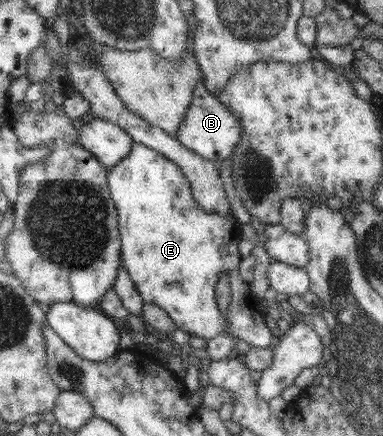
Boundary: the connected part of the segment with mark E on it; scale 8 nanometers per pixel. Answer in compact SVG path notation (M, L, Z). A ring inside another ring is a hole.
M133 142L132 152L128 157L125 157L112 171L109 171L109 188L111 191L111 196L114 198L115 205L119 211L119 223L122 225L122 265L129 271L137 290L141 293L142 299L145 303L153 303L162 307L164 311L168 312L168 315L174 320L177 327L190 335L196 337L205 338L206 341L212 340L220 334L228 334L234 337L235 340L243 340L248 343L248 345L256 347L273 347L277 342L278 336L275 330L270 329L266 325L266 319L264 319L264 311L262 307L261 299L253 292L250 287L250 283L242 281L240 276L240 261L242 261L242 255L238 251L238 243L240 239L243 239L241 232L241 223L238 223L236 218L232 215L220 215L216 213L208 213L197 201L193 194L193 189L190 185L190 180L186 177L186 174L179 168L179 165L175 162L158 153L157 150L150 149L150 147L137 142ZM227 275L229 277L229 282L231 283L233 298L231 305L227 311L221 311L219 308L219 303L217 300L217 285L219 281Z

